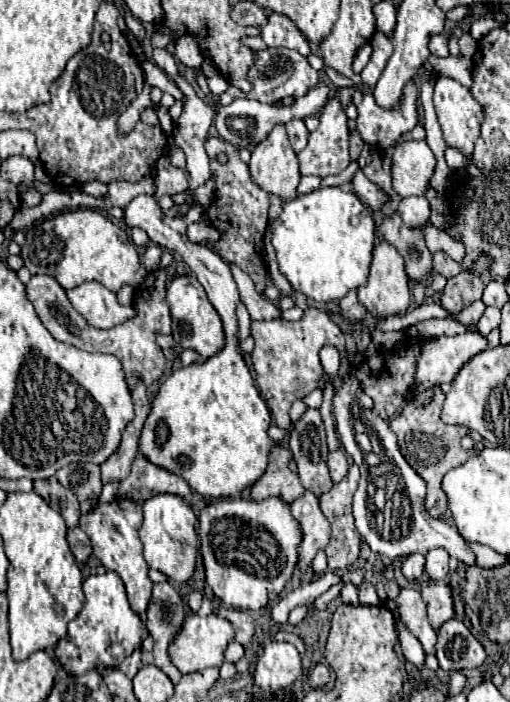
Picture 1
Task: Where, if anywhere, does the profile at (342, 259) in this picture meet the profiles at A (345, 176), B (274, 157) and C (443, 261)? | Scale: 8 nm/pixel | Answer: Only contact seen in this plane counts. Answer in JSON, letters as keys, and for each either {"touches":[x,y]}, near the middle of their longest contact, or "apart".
{"A":{"touches":[334,185]},"B":{"touches":[291,200]},"C":"apart"}

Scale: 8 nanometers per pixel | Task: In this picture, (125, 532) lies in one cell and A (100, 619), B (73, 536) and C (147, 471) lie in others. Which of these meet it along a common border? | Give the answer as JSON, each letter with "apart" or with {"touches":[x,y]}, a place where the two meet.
{"A":{"touches":[125,591]},"B":{"touches":[88,538]},"C":{"touches":[130,499]}}

